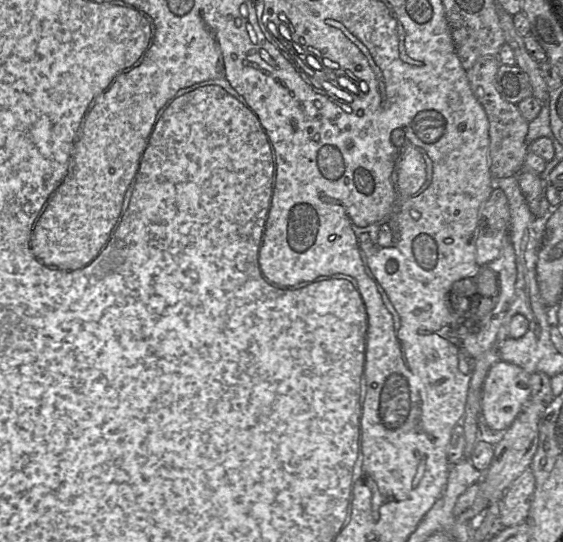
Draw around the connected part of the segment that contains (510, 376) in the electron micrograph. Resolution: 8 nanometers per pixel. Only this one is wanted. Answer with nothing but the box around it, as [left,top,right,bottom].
[481,360,530,433]

